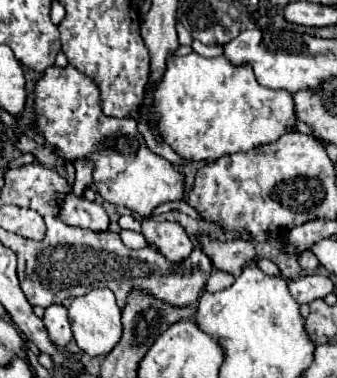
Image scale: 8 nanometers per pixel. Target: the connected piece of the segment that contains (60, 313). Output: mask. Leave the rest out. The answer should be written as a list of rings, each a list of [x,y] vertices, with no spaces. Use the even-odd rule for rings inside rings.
[[[52,304],[52,306],[46,308],[42,320],[44,320],[44,326],[48,330],[48,336],[50,336],[52,344],[58,346],[58,348],[66,348],[66,344],[72,340],[68,310],[64,306]]]

